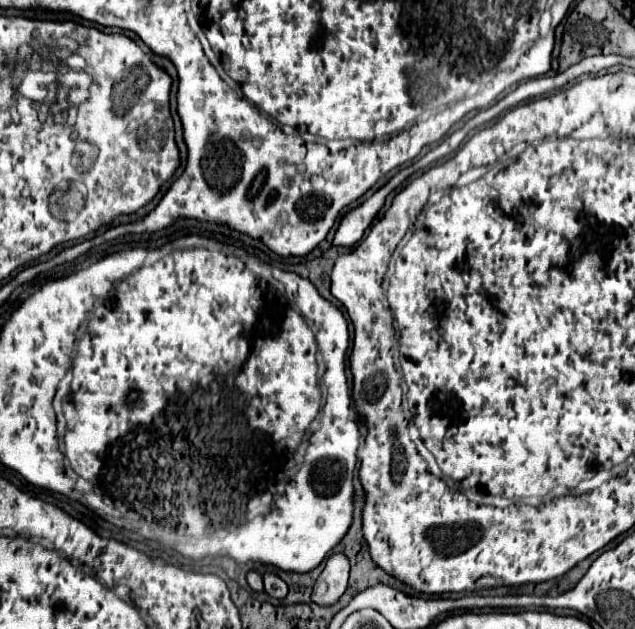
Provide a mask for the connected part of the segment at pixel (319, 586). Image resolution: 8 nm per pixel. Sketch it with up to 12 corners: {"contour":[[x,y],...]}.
{"contour":[[329,555],[311,599],[333,605],[347,589],[349,559]]}

